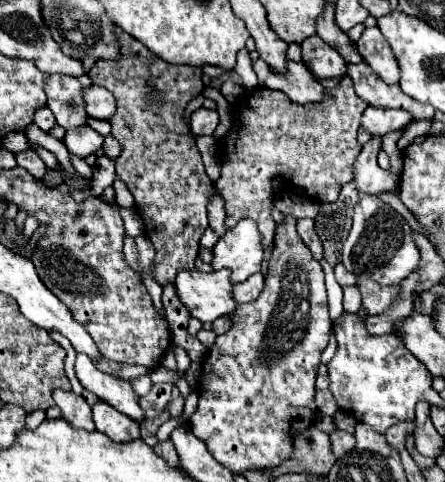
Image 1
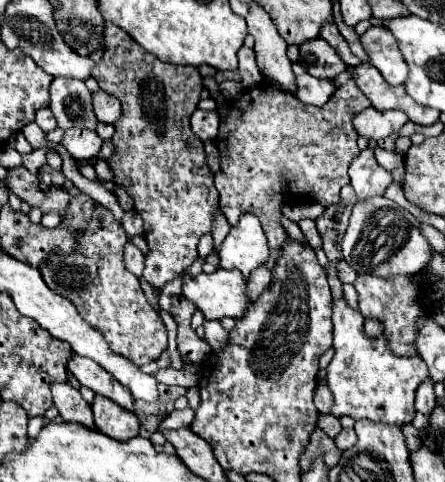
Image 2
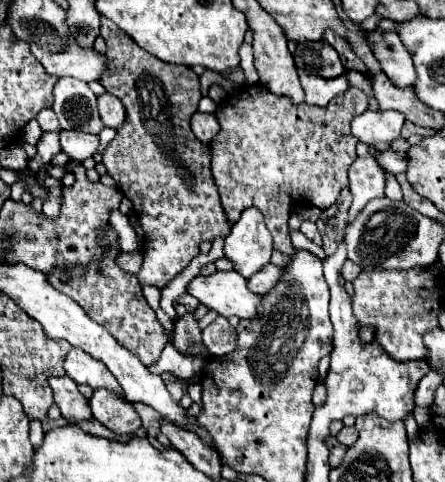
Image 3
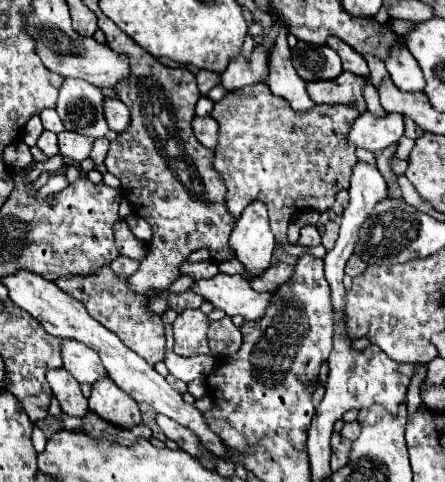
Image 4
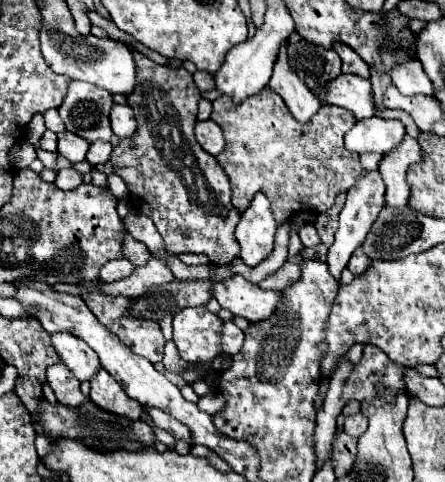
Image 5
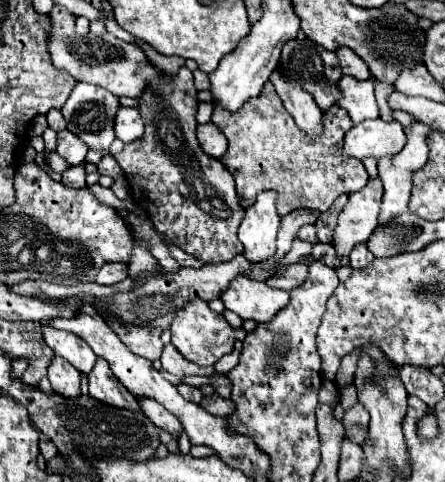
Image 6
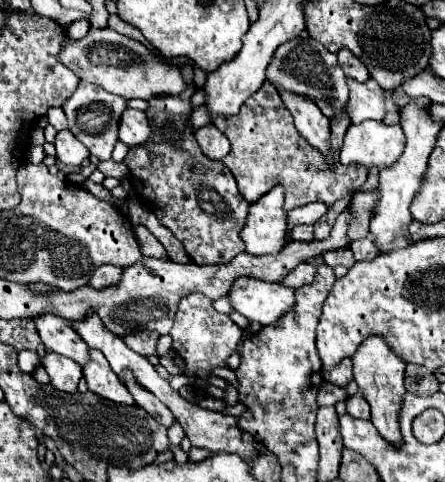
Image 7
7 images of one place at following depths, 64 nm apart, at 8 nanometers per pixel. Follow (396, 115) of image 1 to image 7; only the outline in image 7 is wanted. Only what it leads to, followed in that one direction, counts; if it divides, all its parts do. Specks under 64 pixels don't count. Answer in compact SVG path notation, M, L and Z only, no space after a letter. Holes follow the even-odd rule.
M368 120L350 124L340 150L340 164L360 164L364 168L390 168L404 152L404 132L400 126Z

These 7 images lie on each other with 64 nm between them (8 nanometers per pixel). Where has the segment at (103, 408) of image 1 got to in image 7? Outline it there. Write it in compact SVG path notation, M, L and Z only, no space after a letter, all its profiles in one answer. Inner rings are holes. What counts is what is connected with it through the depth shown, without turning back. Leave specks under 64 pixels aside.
M90 348L90 360L82 368L84 378L88 382L88 390L96 392L98 396L118 402L118 404L134 404L134 398L126 390L126 386L120 382L120 378L112 372L108 360L104 360L102 352L96 352L96 348Z

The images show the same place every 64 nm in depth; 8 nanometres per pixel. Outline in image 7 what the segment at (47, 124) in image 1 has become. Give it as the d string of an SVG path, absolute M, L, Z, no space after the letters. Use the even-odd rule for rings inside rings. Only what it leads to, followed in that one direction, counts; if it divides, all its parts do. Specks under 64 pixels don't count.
M50 108L48 114L46 114L46 118L48 118L48 122L50 122L56 130L68 128L68 124L66 124L66 114L64 114L62 108Z

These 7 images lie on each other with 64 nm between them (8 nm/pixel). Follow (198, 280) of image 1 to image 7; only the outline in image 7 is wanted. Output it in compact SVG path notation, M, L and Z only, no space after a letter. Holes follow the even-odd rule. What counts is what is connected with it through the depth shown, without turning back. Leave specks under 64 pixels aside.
M238 278L228 296L234 310L262 326L274 324L296 304L296 290L282 282L264 282L256 278Z

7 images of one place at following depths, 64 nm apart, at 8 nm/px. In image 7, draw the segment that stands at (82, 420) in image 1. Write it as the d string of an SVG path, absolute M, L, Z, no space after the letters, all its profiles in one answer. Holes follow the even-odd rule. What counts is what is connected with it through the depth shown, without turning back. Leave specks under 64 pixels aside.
M46 352L42 366L48 372L54 388L62 392L76 392L76 386L82 378L82 368L74 360L68 360L56 352Z

